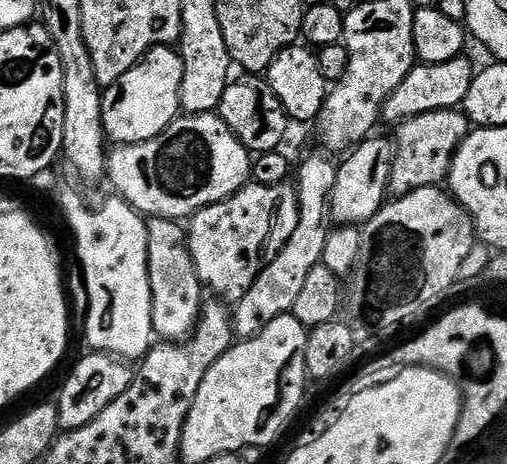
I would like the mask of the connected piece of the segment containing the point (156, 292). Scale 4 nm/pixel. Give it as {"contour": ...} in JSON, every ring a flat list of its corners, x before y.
{"contour":[[151,217,146,222,148,231,148,271,150,272,150,286,152,287,152,323,155,334,166,343,182,343,198,326,198,317,202,314,204,304,204,286,196,275,194,256,190,253,188,233,181,229,178,221,167,217]]}

